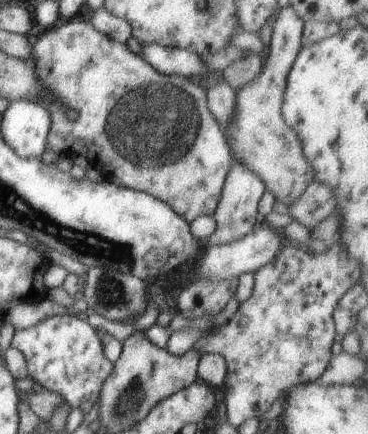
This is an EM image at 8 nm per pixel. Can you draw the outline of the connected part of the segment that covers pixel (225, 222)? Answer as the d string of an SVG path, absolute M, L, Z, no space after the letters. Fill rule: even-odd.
M233 158L231 171L227 175L220 202L214 213L216 228L206 241L210 245L227 245L227 243L243 239L245 235L251 233L255 219L259 215L257 203L265 190L263 180L259 179L251 169L247 169L247 165L243 165L241 161Z

